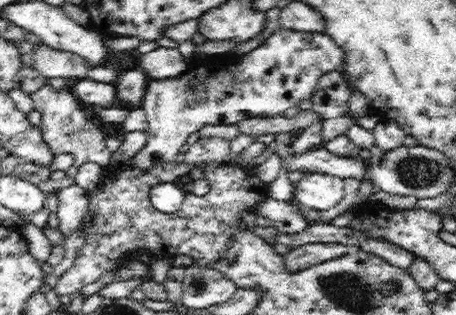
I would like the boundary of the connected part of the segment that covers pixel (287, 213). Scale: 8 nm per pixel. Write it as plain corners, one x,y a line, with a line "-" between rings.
270,196
256,205
255,213
266,217
280,232
296,234
309,226
296,204

